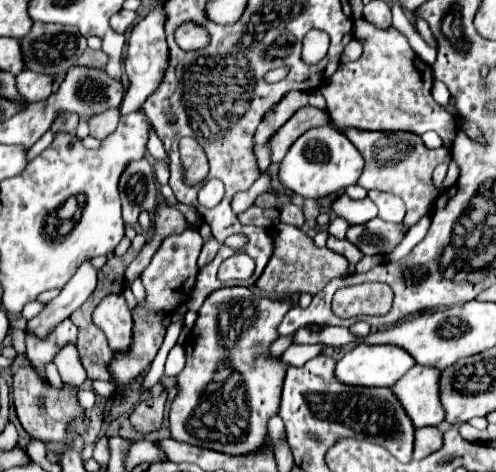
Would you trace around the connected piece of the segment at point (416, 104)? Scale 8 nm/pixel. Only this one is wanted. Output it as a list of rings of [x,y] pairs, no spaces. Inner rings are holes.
[[[365,18],[355,20],[353,36],[363,42],[361,58],[339,64],[329,82],[319,88],[327,100],[331,120],[341,128],[357,126],[359,130],[383,132],[405,130],[417,136],[433,130],[441,136],[443,146],[451,150],[455,138],[455,116],[433,100],[433,70],[415,54],[409,40],[397,28],[377,28]]]

